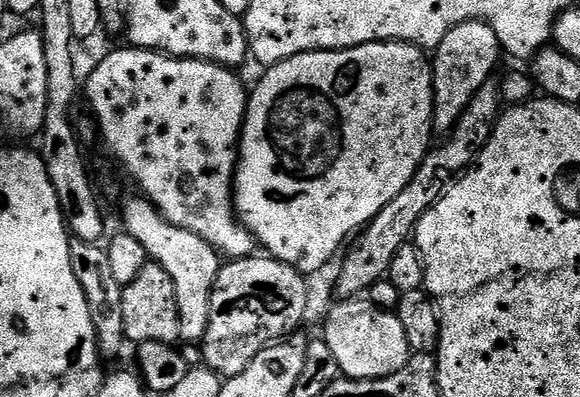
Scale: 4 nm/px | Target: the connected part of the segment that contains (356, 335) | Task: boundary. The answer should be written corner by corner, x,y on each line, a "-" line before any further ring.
344,298
336,304
328,312
328,321
324,324
324,332
322,332
322,338
326,342
326,346
330,346
330,351
334,353
334,358
338,361
338,366
340,367
341,373
349,380
377,380
379,376
385,375
395,369
398,369
407,362
410,349
408,343
406,342
406,334
402,331
402,322
398,322
398,318
391,312
375,312
370,305
364,301
364,298

